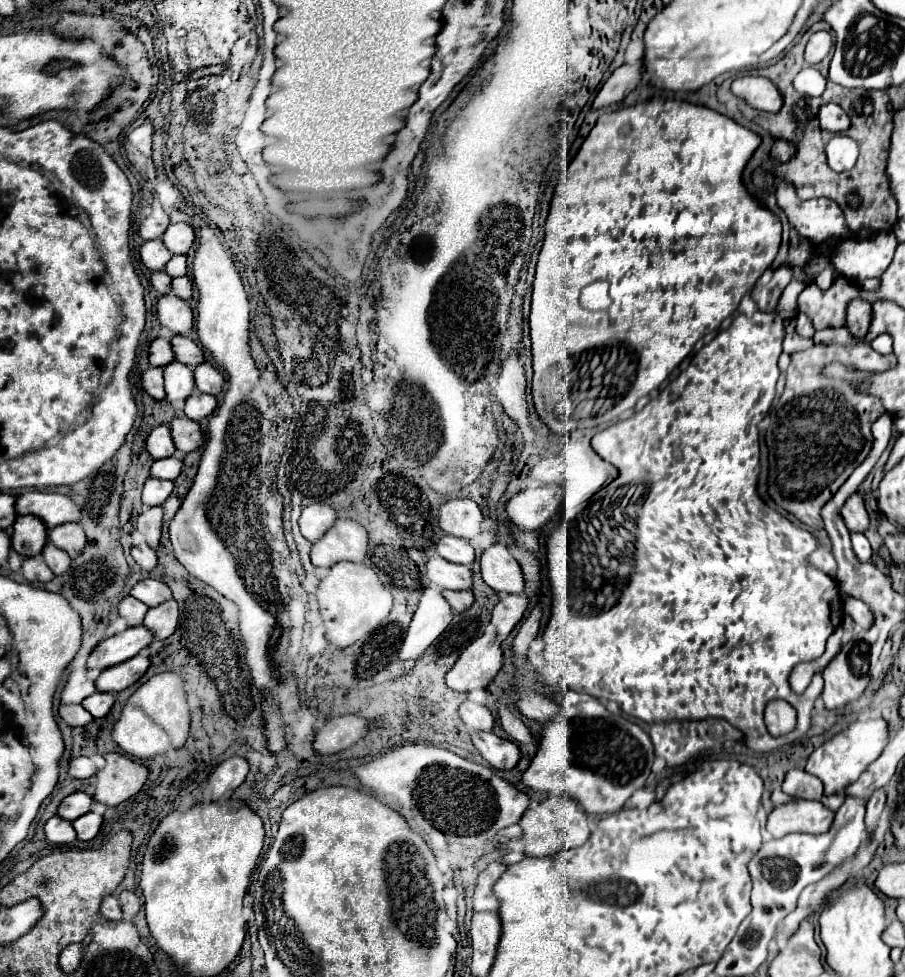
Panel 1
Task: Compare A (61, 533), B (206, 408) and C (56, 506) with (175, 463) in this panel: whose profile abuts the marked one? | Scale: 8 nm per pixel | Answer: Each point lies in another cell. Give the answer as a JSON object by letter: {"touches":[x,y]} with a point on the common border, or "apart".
{"A":"apart","B":"apart","C":"apart"}

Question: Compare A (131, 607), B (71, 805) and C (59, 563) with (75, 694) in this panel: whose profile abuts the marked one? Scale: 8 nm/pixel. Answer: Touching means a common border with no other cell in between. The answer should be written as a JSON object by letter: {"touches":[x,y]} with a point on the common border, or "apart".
{"A":"apart","B":"apart","C":"apart"}

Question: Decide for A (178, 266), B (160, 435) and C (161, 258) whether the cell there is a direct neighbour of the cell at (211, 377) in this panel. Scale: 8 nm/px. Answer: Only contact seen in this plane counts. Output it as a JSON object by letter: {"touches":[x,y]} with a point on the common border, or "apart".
{"A":"apart","B":"apart","C":"apart"}

